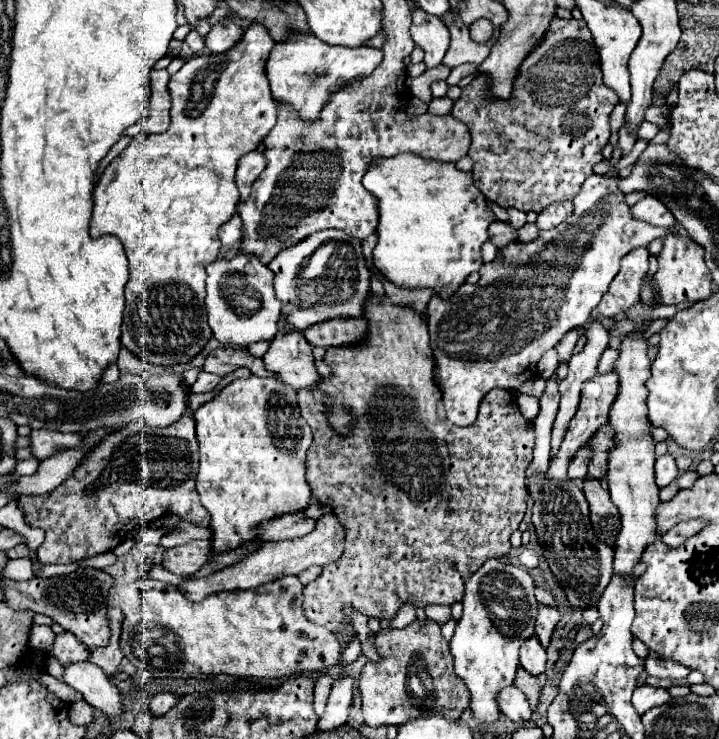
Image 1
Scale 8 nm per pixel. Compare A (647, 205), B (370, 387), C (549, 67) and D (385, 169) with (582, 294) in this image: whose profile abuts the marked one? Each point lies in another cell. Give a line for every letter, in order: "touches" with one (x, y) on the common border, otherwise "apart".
A: touches (644, 221)
B: touches (478, 406)
C: touches (581, 185)
D: touches (452, 295)

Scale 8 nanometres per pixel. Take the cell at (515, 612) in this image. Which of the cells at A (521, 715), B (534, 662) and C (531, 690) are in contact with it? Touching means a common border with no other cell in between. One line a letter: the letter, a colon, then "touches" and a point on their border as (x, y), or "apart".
A: touches (499, 694)
B: touches (519, 650)
C: touches (515, 675)

